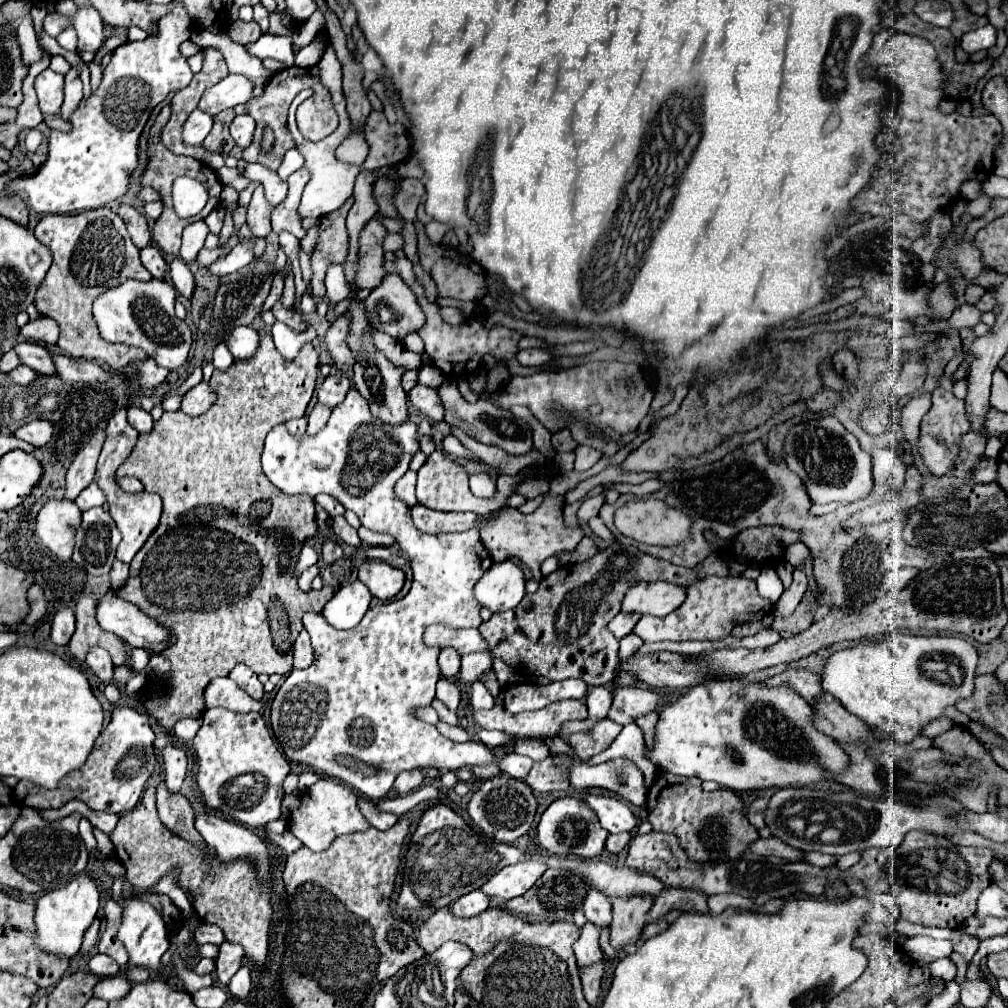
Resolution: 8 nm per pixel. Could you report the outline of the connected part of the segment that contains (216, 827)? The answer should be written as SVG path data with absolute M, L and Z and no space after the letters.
M200 812L194 820L196 830L202 834L204 842L218 852L222 860L232 860L248 856L258 866L258 876L264 880L268 876L270 854L264 844L250 828L216 816L214 812Z

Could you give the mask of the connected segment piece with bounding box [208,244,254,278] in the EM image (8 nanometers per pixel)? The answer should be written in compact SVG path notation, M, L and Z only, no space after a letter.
M238 244L238 246L234 246L234 250L232 250L226 258L218 258L216 262L212 262L212 264L208 266L208 272L210 272L212 276L220 278L220 276L232 274L232 272L248 266L250 260L254 260L252 246L250 246L250 244Z

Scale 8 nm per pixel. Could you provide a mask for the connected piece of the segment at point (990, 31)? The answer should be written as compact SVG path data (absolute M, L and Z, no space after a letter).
M982 26L978 30L972 30L968 34L964 34L958 42L958 46L966 52L966 54L974 54L978 50L988 50L996 44L996 28L994 26Z

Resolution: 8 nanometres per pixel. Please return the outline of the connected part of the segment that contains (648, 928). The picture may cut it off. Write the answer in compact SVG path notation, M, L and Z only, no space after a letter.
M648 922L646 926L644 926L644 930L642 930L642 940L648 940L648 938L652 938L652 936L656 936L656 934L660 934L660 932L664 932L664 928L666 928L666 922Z

